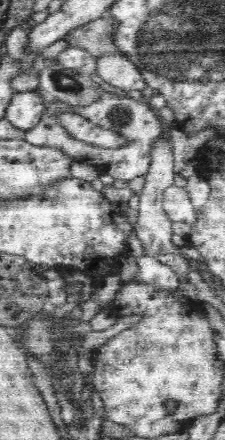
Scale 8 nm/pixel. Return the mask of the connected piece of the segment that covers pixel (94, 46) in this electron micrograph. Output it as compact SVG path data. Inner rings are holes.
M102 16L74 28L62 39L67 40L68 46L83 48L98 58L118 51L114 42L116 27L117 21L111 16Z

